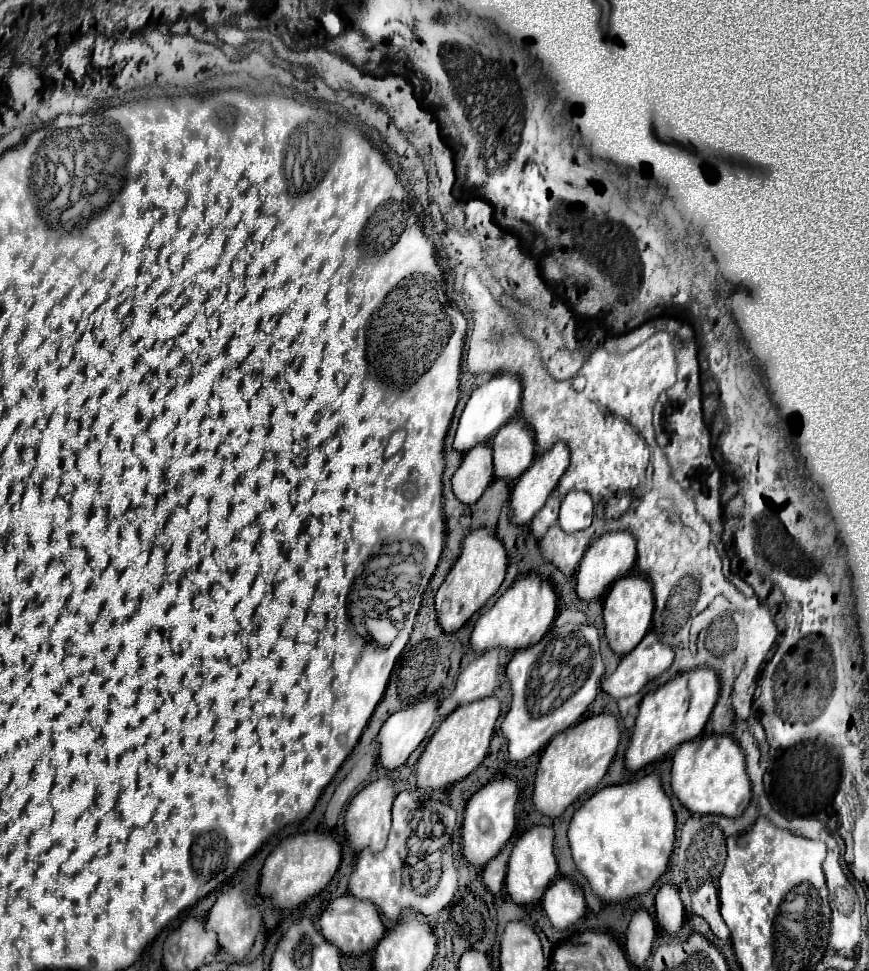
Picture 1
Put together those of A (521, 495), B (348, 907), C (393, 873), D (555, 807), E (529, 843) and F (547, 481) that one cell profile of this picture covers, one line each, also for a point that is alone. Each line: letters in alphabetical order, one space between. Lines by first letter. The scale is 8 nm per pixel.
A F
B
C
D
E

